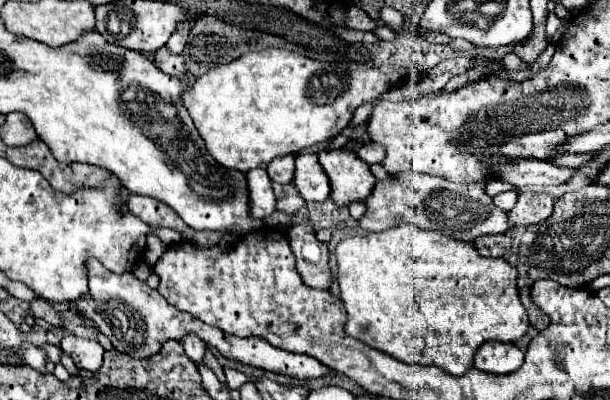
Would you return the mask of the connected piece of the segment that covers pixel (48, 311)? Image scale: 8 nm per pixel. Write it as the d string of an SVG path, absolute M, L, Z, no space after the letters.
M38 297L30 301L30 313L32 313L34 317L46 319L50 325L60 325L60 319L58 319L56 309L54 309L50 303L46 303L46 301L38 299Z

